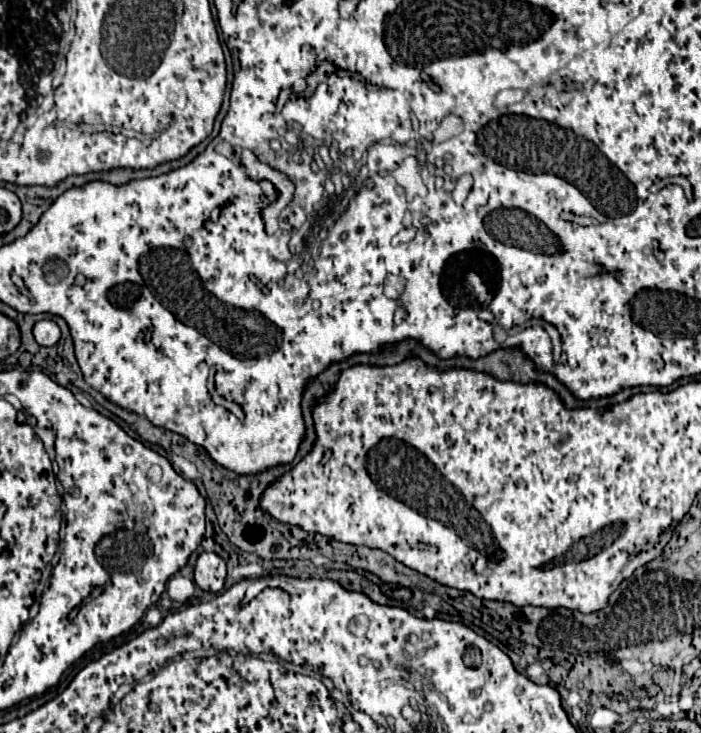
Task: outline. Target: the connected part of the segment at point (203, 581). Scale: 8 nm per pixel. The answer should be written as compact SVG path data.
M202 552L194 566L194 582L202 590L220 592L226 578L226 562L216 552Z

